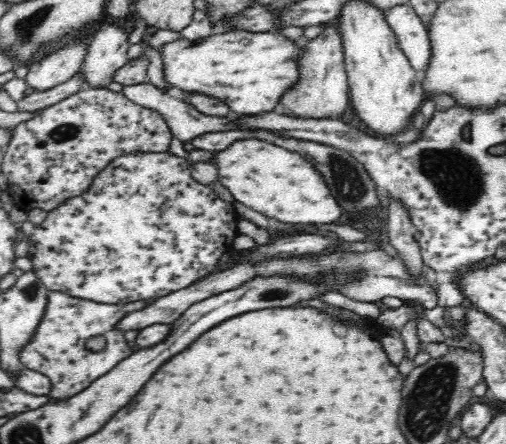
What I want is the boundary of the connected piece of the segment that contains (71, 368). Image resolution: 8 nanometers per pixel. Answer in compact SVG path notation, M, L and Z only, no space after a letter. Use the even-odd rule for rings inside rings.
M60 290L49 291L44 316L30 342L20 348L18 358L24 367L36 370L50 379L50 398L62 400L71 398L86 390L97 378L104 376L134 352L131 343L124 337L126 330L120 330L117 324L127 314L142 310L149 304L150 301L100 303L76 298ZM100 334L106 338L106 347L99 352L86 349L84 342Z

